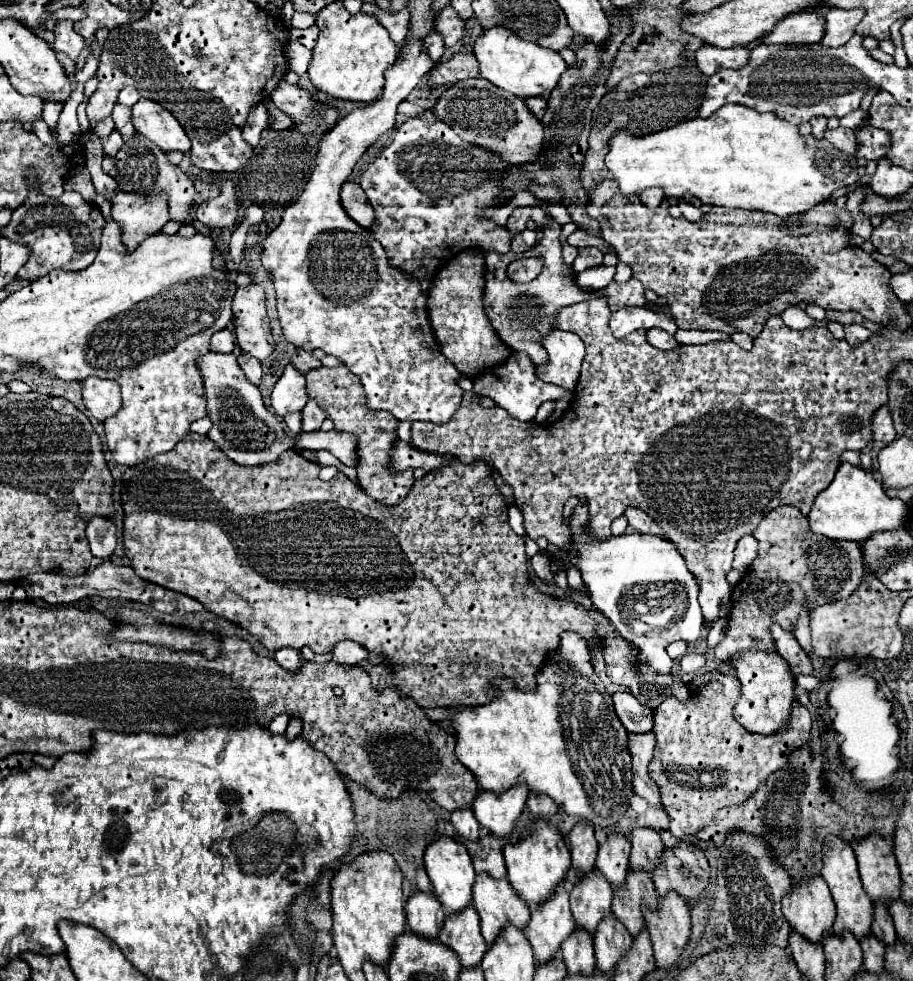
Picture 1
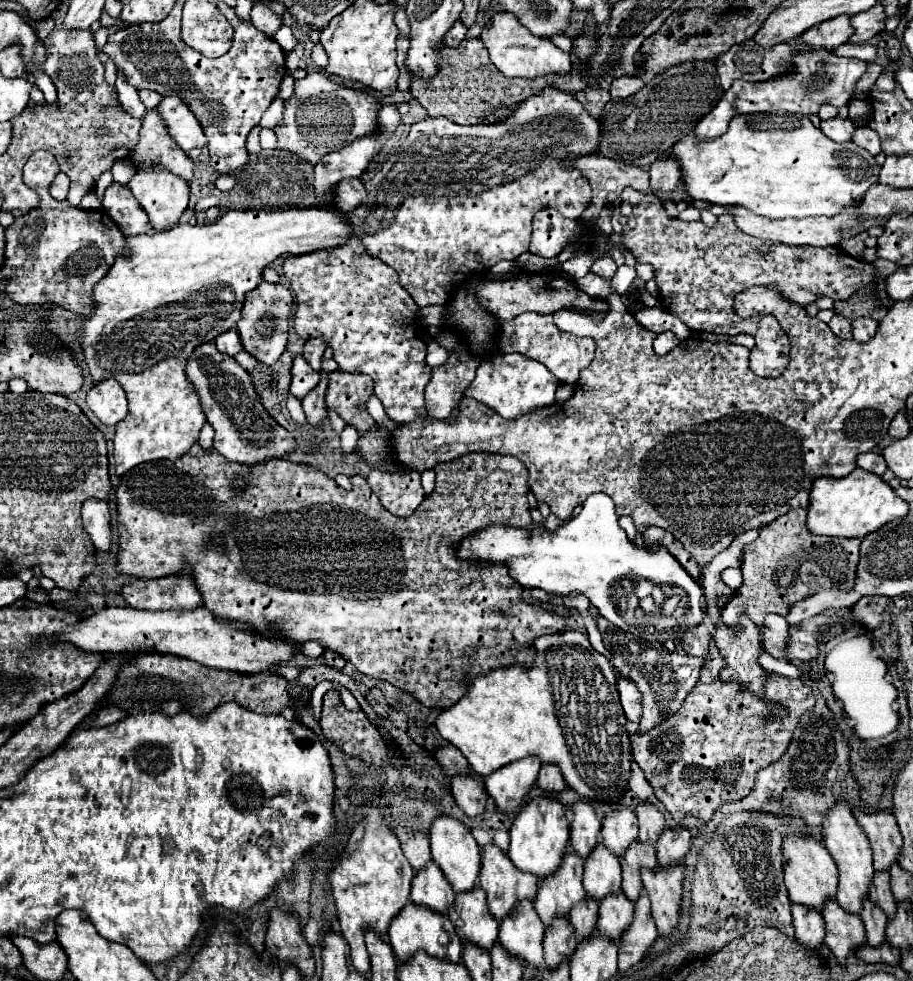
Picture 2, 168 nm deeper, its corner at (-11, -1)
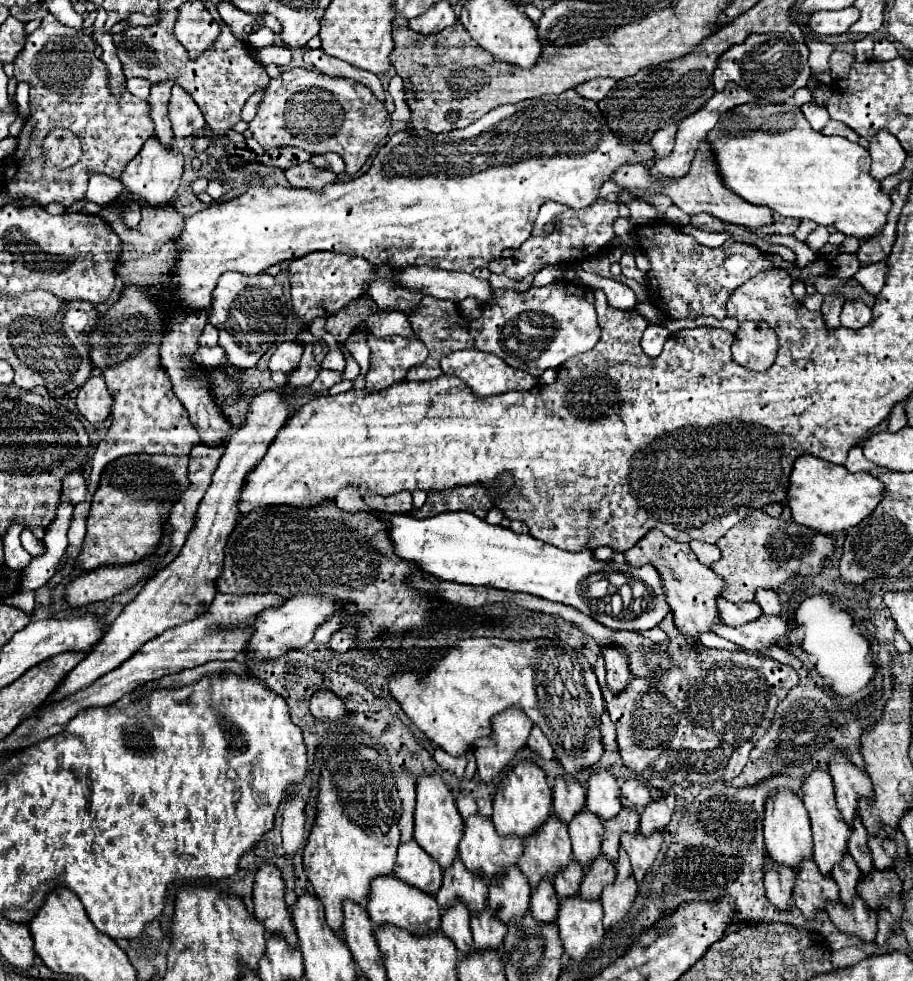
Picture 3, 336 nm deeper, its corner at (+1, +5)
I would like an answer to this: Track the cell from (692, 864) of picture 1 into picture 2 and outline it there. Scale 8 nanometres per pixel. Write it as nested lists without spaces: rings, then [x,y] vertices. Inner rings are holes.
[[[664,829],[656,841],[658,865],[668,865],[670,861],[682,861],[690,849],[690,831],[672,831]]]

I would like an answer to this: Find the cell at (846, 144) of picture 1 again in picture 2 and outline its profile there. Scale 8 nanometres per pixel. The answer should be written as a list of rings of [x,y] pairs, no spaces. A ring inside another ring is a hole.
[[[838,115],[838,117],[834,117],[834,119],[820,121],[820,129],[822,129],[832,141],[844,143],[844,141],[850,141],[850,137],[852,137],[852,129],[854,129],[854,123],[852,123],[850,119],[842,119],[842,117]]]

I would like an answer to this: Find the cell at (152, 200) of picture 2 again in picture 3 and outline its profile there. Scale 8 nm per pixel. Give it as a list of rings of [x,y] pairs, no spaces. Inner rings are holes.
[[[150,137],[140,149],[140,153],[128,163],[128,167],[124,169],[124,175],[120,175],[120,181],[126,187],[126,191],[140,195],[140,199],[144,199],[144,203],[152,203],[152,207],[170,205],[180,185],[182,167],[184,167],[184,157],[180,153],[166,151],[154,137]]]

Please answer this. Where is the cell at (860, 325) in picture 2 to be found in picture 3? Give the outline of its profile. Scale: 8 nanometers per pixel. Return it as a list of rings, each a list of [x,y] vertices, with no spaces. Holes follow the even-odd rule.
[[[846,301],[842,309],[842,327],[862,329],[872,319],[872,309],[862,301]]]

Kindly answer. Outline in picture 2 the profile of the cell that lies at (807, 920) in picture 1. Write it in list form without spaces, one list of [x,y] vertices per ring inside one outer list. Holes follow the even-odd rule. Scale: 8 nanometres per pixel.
[[[784,835],[782,841],[782,863],[784,863],[784,883],[790,893],[790,901],[802,903],[808,907],[814,907],[822,911],[822,905],[828,897],[834,897],[838,877],[836,877],[836,865],[832,861],[832,855],[824,847],[822,841],[814,839],[812,835]]]

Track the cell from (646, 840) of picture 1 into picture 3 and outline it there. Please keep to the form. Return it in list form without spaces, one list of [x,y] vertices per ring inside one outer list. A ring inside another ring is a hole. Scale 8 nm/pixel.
[[[628,779],[622,783],[622,805],[634,807],[636,811],[644,811],[644,807],[652,801],[648,787],[638,779]]]

